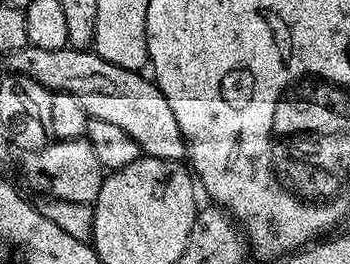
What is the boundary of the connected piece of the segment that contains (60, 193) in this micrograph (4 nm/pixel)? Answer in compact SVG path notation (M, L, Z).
M86 138L79 140L56 140L50 142L40 152L29 152L24 159L24 180L36 192L41 192L41 197L79 204L92 204L98 198L99 188L106 177L105 169L100 167L98 158L94 155L94 146Z

